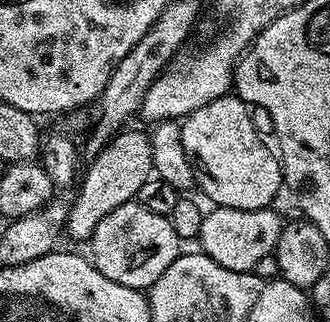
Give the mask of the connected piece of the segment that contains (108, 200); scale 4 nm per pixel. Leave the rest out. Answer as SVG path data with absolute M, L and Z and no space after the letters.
M121 130L91 157L92 165L85 167L82 179L75 189L76 197L71 197L68 206L67 235L76 240L91 241L94 230L110 210L135 201L142 182L153 179L151 162L151 138L147 131L128 132Z

